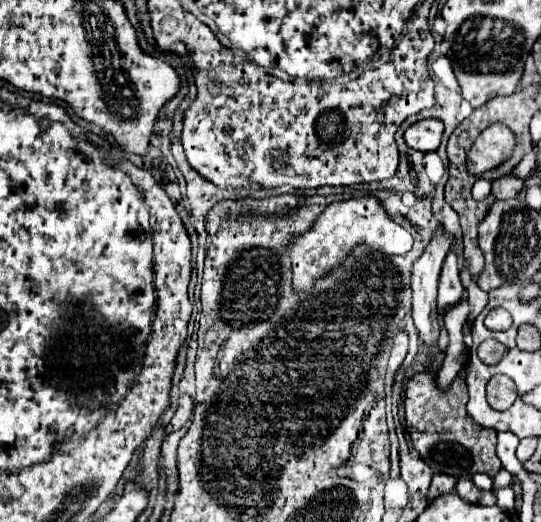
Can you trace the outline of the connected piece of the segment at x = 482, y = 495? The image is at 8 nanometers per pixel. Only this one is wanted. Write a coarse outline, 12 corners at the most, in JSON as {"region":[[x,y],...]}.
{"region":[[460,478],[456,492],[472,504],[496,504],[492,492],[480,492],[470,480]]}

